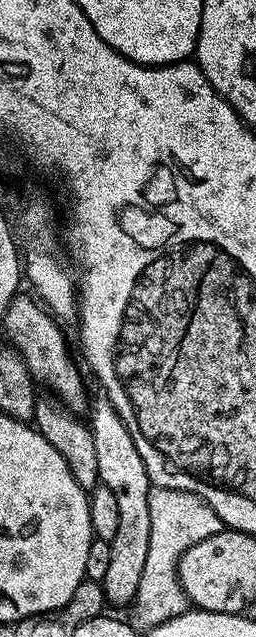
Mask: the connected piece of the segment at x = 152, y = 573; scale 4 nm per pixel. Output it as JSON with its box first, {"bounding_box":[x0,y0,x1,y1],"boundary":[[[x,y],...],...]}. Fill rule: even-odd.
{"bounding_box":[142,487,221,601],"boundary":[[[154,487],[150,491],[150,547],[146,550],[146,568],[142,571],[144,597],[148,601],[168,601],[168,593],[172,593],[172,557],[220,532],[221,528],[219,515],[198,495]]]}

